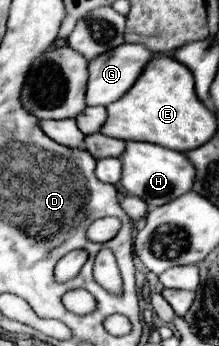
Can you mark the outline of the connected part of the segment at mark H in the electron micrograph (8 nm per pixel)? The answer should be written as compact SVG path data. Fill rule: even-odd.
M126 142L126 148L120 154L120 162L122 162L122 178L120 178L122 188L132 196L142 198L150 208L158 208L174 200L176 196L186 194L192 188L194 168L186 158L186 154L182 152L168 150L164 146L150 142Z

